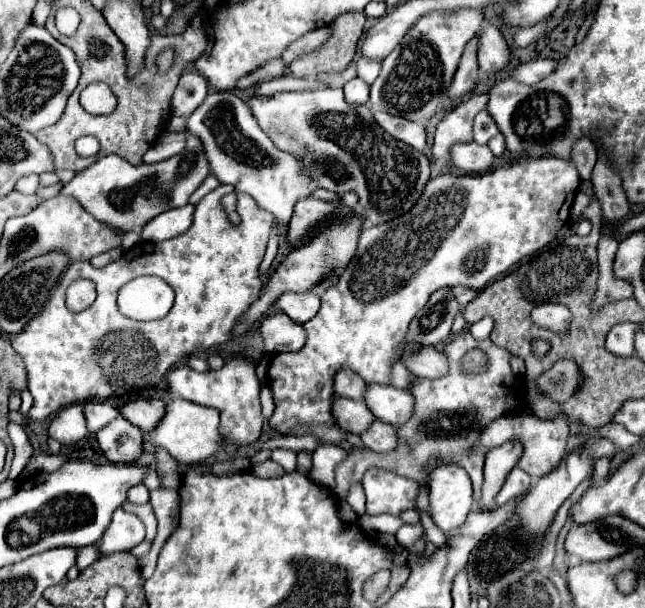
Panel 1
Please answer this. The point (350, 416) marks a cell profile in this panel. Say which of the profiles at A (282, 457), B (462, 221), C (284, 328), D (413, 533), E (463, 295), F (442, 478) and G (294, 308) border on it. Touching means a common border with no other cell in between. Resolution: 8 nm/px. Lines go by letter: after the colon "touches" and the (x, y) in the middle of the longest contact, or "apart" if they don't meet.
A: apart
B: touches (333, 416)
C: apart
D: apart
E: apart
F: apart
G: apart

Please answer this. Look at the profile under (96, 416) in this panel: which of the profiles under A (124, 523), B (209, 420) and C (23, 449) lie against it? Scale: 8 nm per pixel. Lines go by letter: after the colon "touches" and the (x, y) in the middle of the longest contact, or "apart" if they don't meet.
A: apart
B: apart
C: apart

